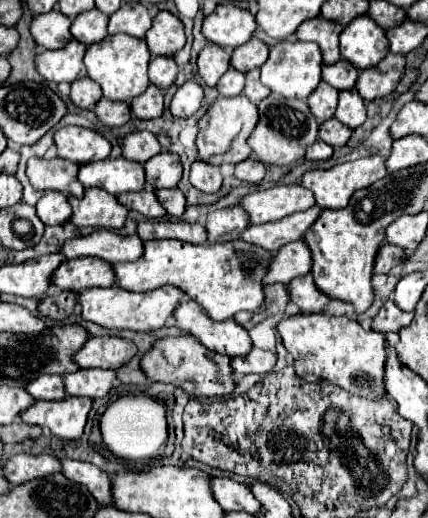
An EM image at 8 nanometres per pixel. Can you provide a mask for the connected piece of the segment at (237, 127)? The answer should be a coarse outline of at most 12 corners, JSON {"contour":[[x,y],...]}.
{"contour":[[219,97],[199,119],[199,157],[239,163],[257,107]]}

